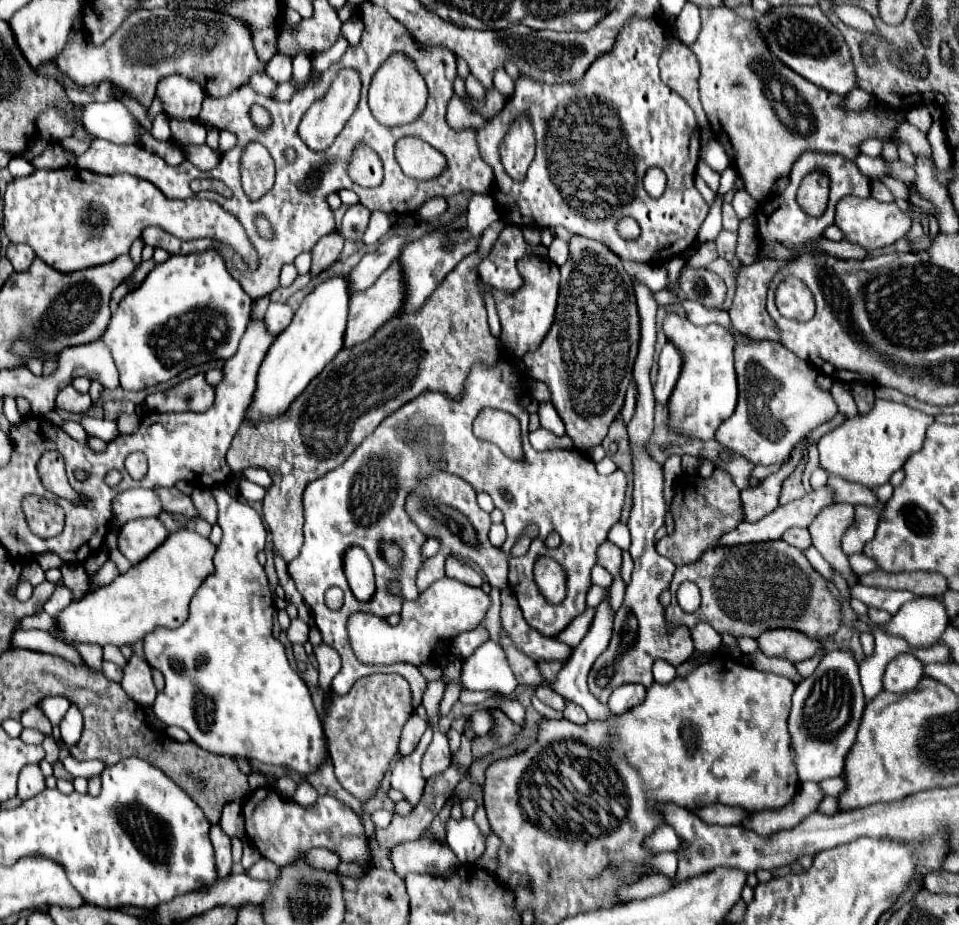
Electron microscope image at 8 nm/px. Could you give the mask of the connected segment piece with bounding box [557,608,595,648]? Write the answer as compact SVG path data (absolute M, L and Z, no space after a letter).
M587 608L587 612L583 616L577 616L567 630L563 630L563 634L557 636L557 640L569 644L575 648L575 644L579 644L579 640L583 640L583 634L587 634L587 628L591 626L591 620L595 616L595 608Z

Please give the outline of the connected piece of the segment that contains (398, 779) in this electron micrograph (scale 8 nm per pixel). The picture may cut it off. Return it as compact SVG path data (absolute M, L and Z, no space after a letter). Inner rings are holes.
M429 724L427 732L423 734L415 752L399 758L391 772L391 788L399 786L399 792L403 792L407 796L407 802L411 806L415 806L419 802L423 788L425 788L425 778L421 774L421 758L423 758L427 746L431 744L431 736L433 734L431 734L431 724Z

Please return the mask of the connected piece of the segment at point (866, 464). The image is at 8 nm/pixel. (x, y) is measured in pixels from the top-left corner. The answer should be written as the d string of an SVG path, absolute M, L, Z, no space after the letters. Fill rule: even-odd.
M875 400L871 412L847 418L839 428L825 434L817 442L821 466L829 474L841 476L847 482L857 482L867 488L881 486L889 482L893 472L903 468L905 460L923 448L923 434L931 422L933 416L927 416L905 404Z

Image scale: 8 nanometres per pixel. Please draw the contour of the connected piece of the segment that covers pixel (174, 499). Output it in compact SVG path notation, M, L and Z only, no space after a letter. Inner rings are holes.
M173 486L173 488L159 488L159 490L155 490L155 492L159 494L159 498L161 498L161 502L163 502L163 508L165 508L167 512L183 514L183 516L187 516L187 518L197 518L197 516L199 516L197 508L193 506L191 496L183 494L183 492L177 490L175 486Z

